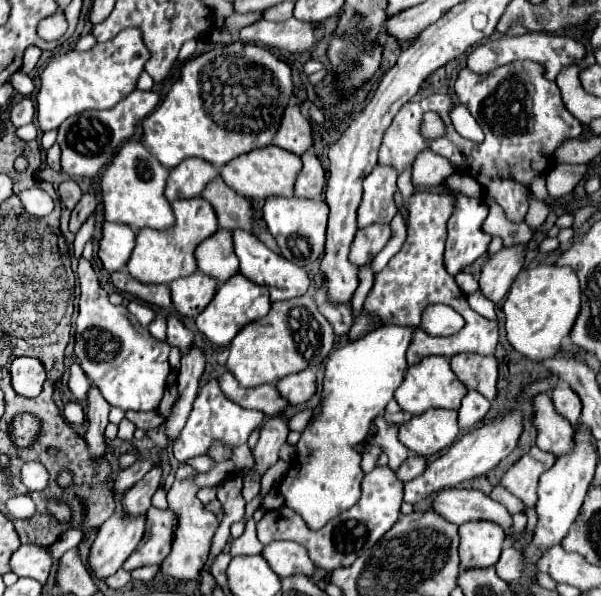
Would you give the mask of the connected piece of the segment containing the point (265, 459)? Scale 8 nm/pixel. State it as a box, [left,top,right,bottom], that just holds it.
[254,415,288,473]

